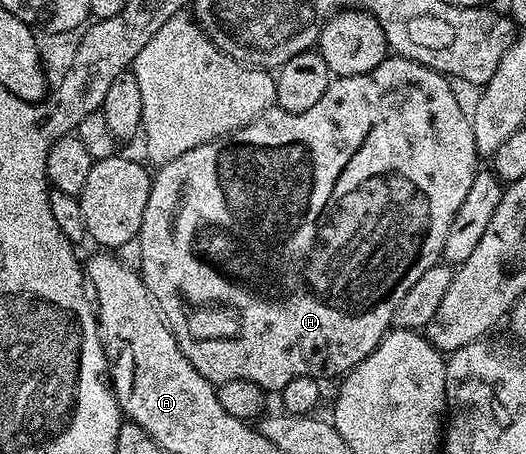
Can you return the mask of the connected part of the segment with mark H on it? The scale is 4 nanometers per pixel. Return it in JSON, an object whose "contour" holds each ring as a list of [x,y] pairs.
{"contour":[[[390,54],[379,65],[375,65],[373,71],[330,78],[327,93],[323,93],[323,97],[319,97],[318,103],[311,105],[311,109],[307,109],[303,113],[287,113],[274,105],[269,110],[264,111],[259,118],[252,119],[246,127],[240,127],[237,131],[232,131],[230,135],[225,135],[221,139],[213,139],[210,143],[204,143],[195,149],[187,149],[187,153],[175,157],[175,161],[160,164],[156,168],[157,175],[155,171],[149,185],[147,209],[143,209],[143,225],[139,236],[139,244],[141,243],[139,274],[142,281],[145,282],[145,288],[153,296],[157,310],[165,316],[169,330],[177,338],[179,349],[187,357],[187,361],[191,361],[191,365],[195,365],[195,369],[205,380],[214,385],[223,381],[255,381],[255,385],[259,385],[267,393],[279,393],[283,389],[283,385],[287,385],[287,381],[295,381],[295,377],[306,375],[312,379],[320,380],[321,374],[325,374],[327,378],[335,378],[334,380],[336,380],[352,371],[354,367],[359,366],[381,344],[381,340],[393,327],[395,309],[399,309],[399,301],[403,301],[407,289],[411,289],[411,285],[415,285],[415,281],[419,281],[419,277],[423,277],[423,273],[427,273],[427,269],[442,262],[447,233],[451,229],[451,221],[455,217],[455,213],[459,213],[459,205],[463,205],[463,197],[467,197],[467,193],[471,189],[471,181],[479,170],[479,164],[477,164],[479,156],[475,149],[473,124],[466,108],[465,111],[461,108],[461,103],[457,100],[452,86],[454,87],[454,84],[446,76],[440,75],[438,71],[424,67],[422,63],[417,63],[414,59],[405,59],[401,55]]]}

